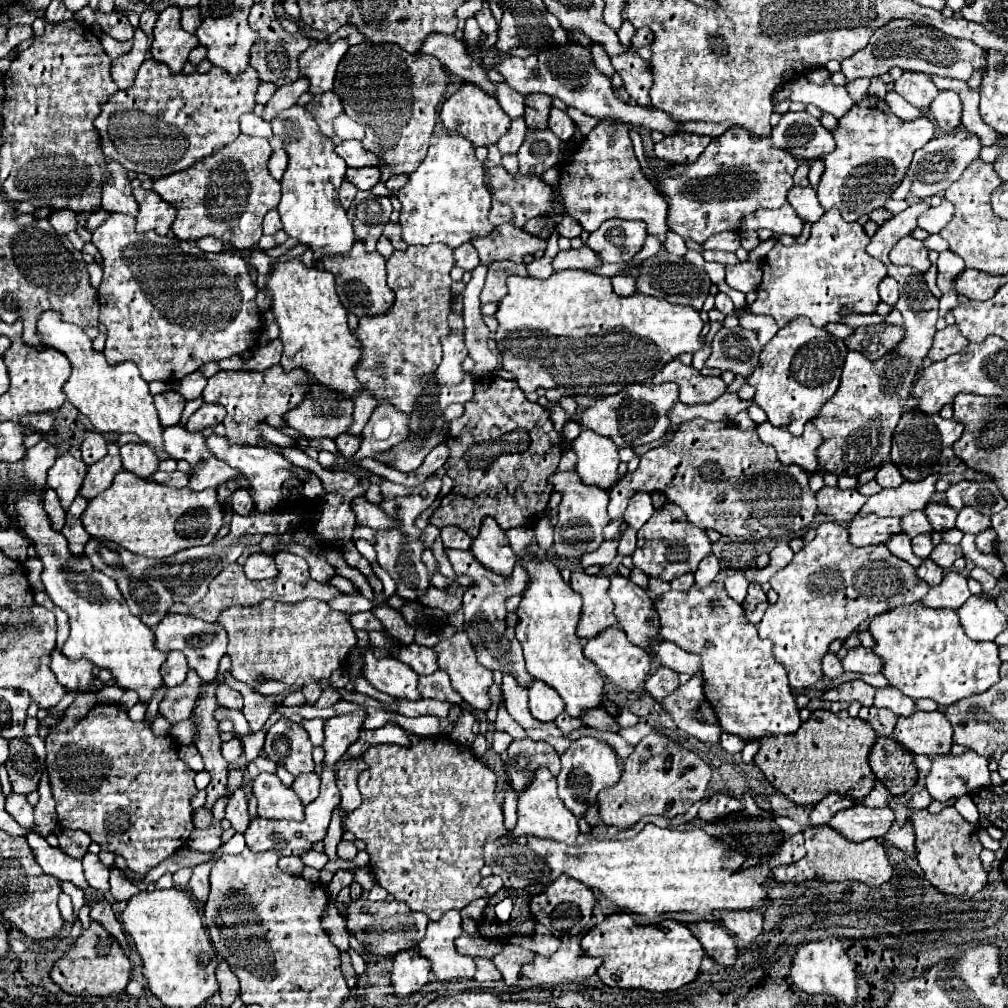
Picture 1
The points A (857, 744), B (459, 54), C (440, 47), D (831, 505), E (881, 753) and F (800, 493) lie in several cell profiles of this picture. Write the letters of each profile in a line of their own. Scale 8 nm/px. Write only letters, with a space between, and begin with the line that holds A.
A
B C
D
E
F

